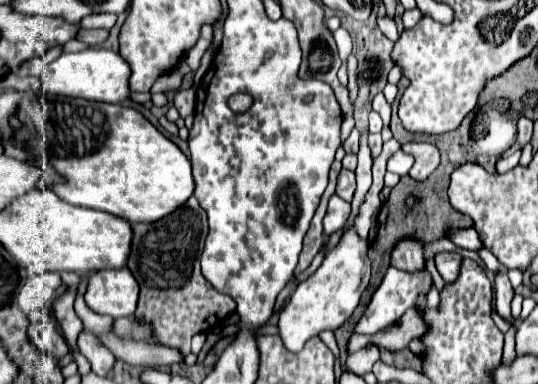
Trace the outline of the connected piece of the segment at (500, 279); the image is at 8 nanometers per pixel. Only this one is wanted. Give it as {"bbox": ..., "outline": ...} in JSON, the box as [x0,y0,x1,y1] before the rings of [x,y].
{"bbox":[495,273,521,327],"outline":[[[499,273],[495,277],[495,309],[505,321],[509,321],[511,327],[517,327],[521,321],[511,315],[511,299],[513,299],[513,287],[507,279],[507,273]]]}

